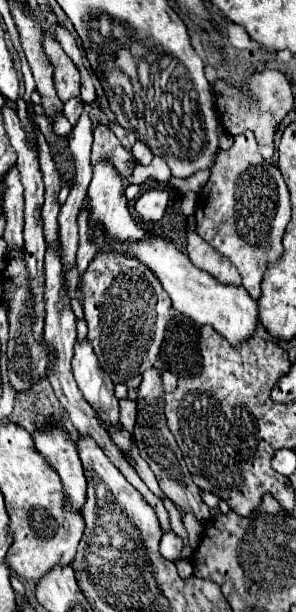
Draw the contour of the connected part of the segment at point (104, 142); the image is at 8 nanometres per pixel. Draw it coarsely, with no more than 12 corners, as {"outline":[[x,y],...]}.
{"outline":[[106,125],[94,131],[92,161],[108,159],[132,175],[132,153]]}

